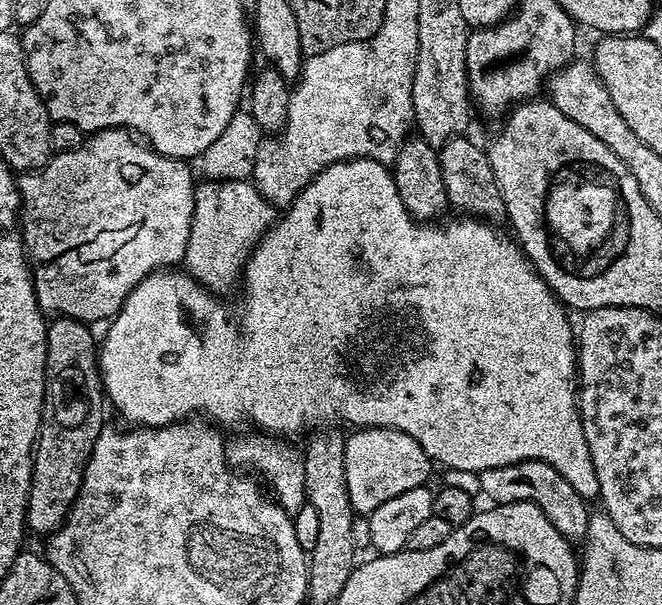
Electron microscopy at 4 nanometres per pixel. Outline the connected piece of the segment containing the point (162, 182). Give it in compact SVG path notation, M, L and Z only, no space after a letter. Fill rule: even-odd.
M111 128L91 133L83 144L69 152L57 152L42 168L21 175L18 180L20 199L20 236L24 239L24 254L32 274L32 286L36 292L36 302L41 312L56 316L69 316L72 320L93 322L92 320L111 321L117 310L126 302L126 298L151 272L171 269L183 261L186 254L186 242L190 238L190 226L194 214L194 194L196 184L192 172L183 160L163 156L141 142L126 128Z

